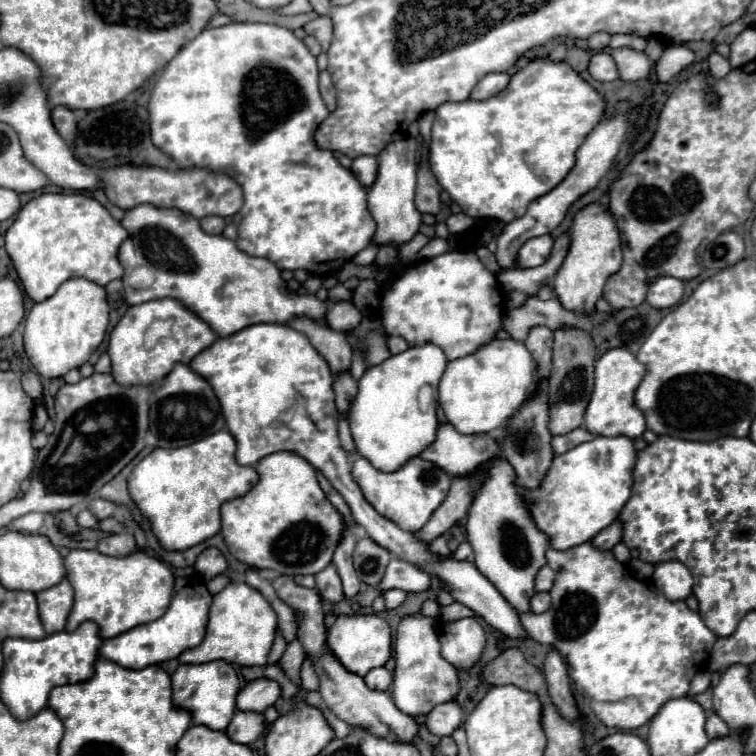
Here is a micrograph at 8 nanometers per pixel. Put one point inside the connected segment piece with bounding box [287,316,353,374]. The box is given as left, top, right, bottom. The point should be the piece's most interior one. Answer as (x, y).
(333, 346)

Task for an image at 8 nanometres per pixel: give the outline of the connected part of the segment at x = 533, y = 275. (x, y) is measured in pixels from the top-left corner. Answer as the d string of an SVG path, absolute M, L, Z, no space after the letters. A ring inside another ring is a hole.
M563 234L555 240L551 256L545 264L541 264L537 268L525 268L525 270L519 270L519 268L503 270L497 276L497 280L503 288L511 288L511 290L519 290L527 296L535 296L543 286L551 284L565 254L567 254L567 234Z

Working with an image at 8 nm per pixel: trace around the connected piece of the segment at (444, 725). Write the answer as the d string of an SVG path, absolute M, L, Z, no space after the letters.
M449 700L443 704L437 704L429 714L427 714L427 728L437 734L437 736L451 736L463 720L461 706L457 700Z

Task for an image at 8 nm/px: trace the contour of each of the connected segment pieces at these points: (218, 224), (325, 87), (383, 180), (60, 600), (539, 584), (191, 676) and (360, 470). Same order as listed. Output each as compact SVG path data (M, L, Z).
M205 216L199 220L199 224L207 234L221 234L225 228L225 220L221 216Z
M327 72L319 74L319 92L327 104L327 110L333 112L335 110L335 88L331 84L331 76Z
M403 138L389 142L377 156L377 178L367 190L367 204L369 212L377 222L377 232L373 242L383 246L383 244L393 244L399 246L407 240L411 240L421 224L421 212L415 208L415 174L417 174L417 152L419 146L413 138Z
M63 578L59 584L43 592L37 592L37 604L39 604L39 616L45 632L47 634L61 632L65 628L73 604L73 592L69 580Z
M543 566L535 576L535 590L537 592L549 592L555 580L555 572L549 566Z
M223 660L207 664L181 664L171 676L173 706L191 712L193 724L201 724L215 730L225 730L235 714L235 696L243 688L245 680L239 674L239 666L227 664Z
M419 456L411 458L403 468L399 468L397 472L391 472L391 474L381 472L381 470L373 468L369 460L359 458L353 464L353 476L355 476L357 484L361 486L367 502L381 516L389 518L391 522L395 522L399 528L403 528L407 532L419 532L427 524L431 514L445 500L445 496L451 488L451 480L453 480L443 468L423 460Z

